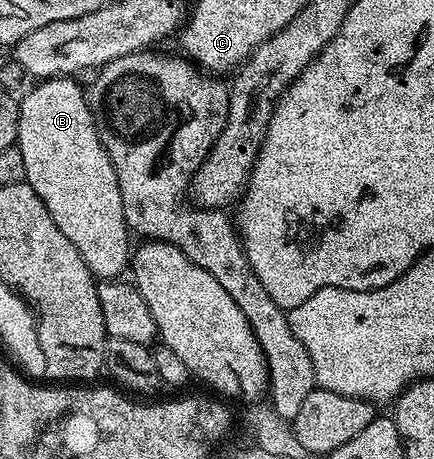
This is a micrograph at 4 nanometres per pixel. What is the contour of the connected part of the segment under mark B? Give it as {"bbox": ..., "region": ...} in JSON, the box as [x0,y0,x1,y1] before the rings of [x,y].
{"bbox":[17,76,131,281],"region":[[[59,76],[34,83],[34,88],[19,100],[17,110],[17,148],[23,150],[27,165],[25,183],[30,184],[43,198],[43,206],[55,218],[55,226],[67,234],[71,246],[79,250],[83,262],[93,271],[98,281],[115,280],[126,275],[131,264],[131,233],[125,221],[123,198],[119,194],[119,178],[115,166],[97,133],[97,119],[89,108],[89,97],[76,79]]]}

